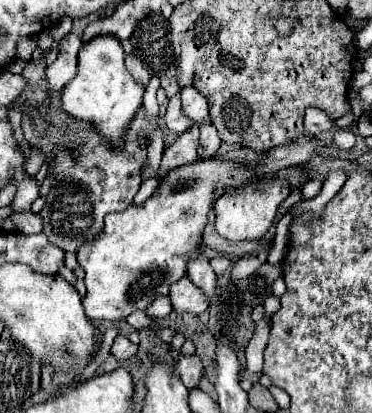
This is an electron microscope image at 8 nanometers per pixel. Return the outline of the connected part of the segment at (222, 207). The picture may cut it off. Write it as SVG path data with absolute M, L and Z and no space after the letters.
M270 177L270 179L260 179L260 183L246 187L240 195L230 195L224 193L216 203L214 203L214 213L216 221L214 227L218 235L222 235L228 241L244 241L244 239L262 239L266 231L270 229L278 205L290 195L290 185L282 177Z

